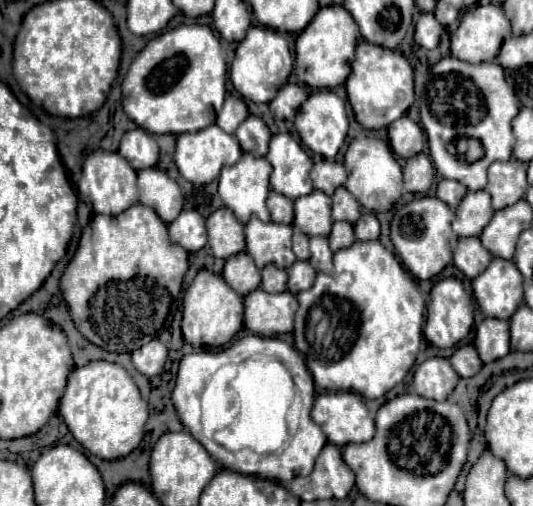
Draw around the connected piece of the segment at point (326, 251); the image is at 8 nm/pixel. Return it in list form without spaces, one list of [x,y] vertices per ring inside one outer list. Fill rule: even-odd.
[[[311,237],[311,259],[309,263],[323,273],[333,275],[333,251],[329,249],[327,237]]]

